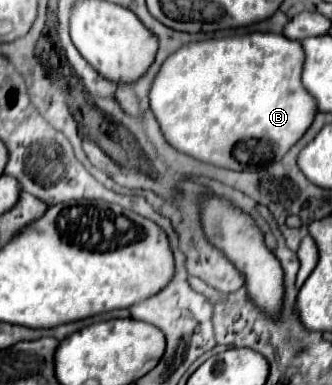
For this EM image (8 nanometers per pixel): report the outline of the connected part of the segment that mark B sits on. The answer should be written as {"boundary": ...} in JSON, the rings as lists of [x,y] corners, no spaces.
{"boundary":[[[234,34],[190,42],[164,60],[150,88],[150,110],[170,146],[200,162],[228,170],[264,170],[280,160],[316,116],[316,100],[300,82],[304,50],[282,34]]]}

